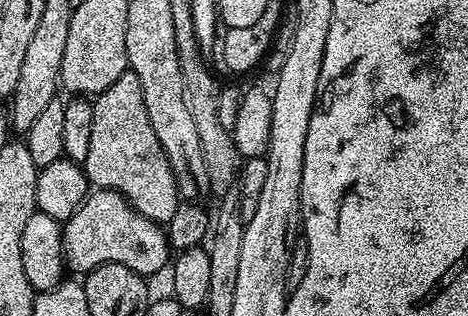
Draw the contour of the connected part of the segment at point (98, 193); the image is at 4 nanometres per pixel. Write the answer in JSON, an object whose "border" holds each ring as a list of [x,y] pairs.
{"border":[[[92,189],[87,197],[62,223],[63,261],[68,271],[76,270],[85,276],[103,262],[125,264],[133,272],[152,276],[163,265],[168,265],[173,251],[167,242],[166,229],[160,223],[141,216],[116,190]]]}

